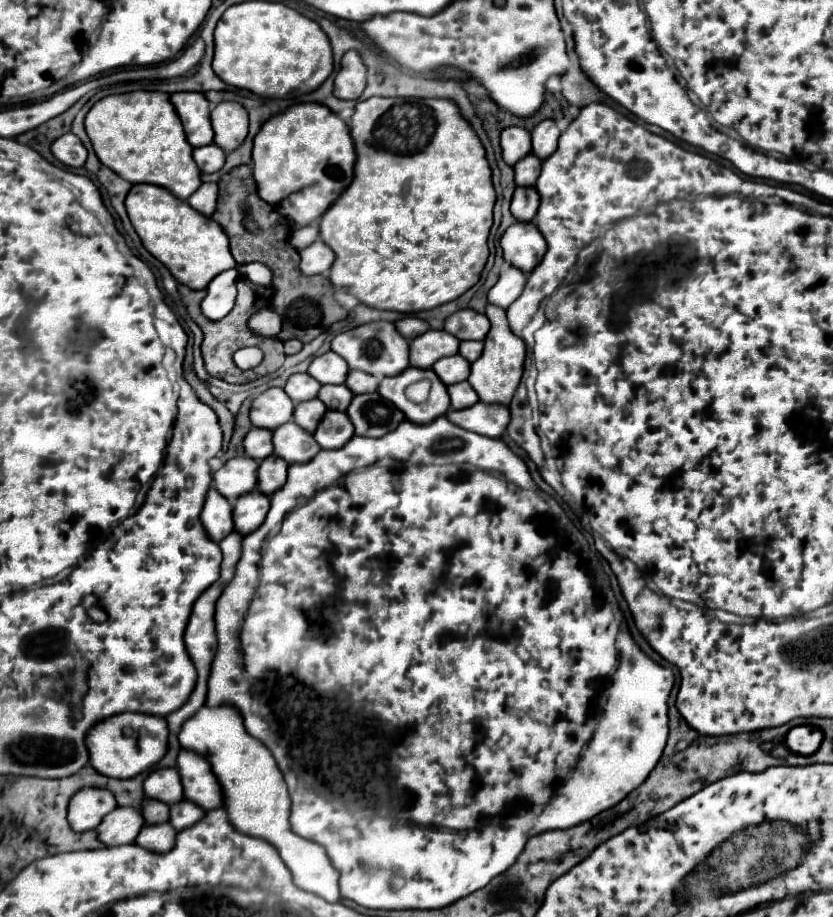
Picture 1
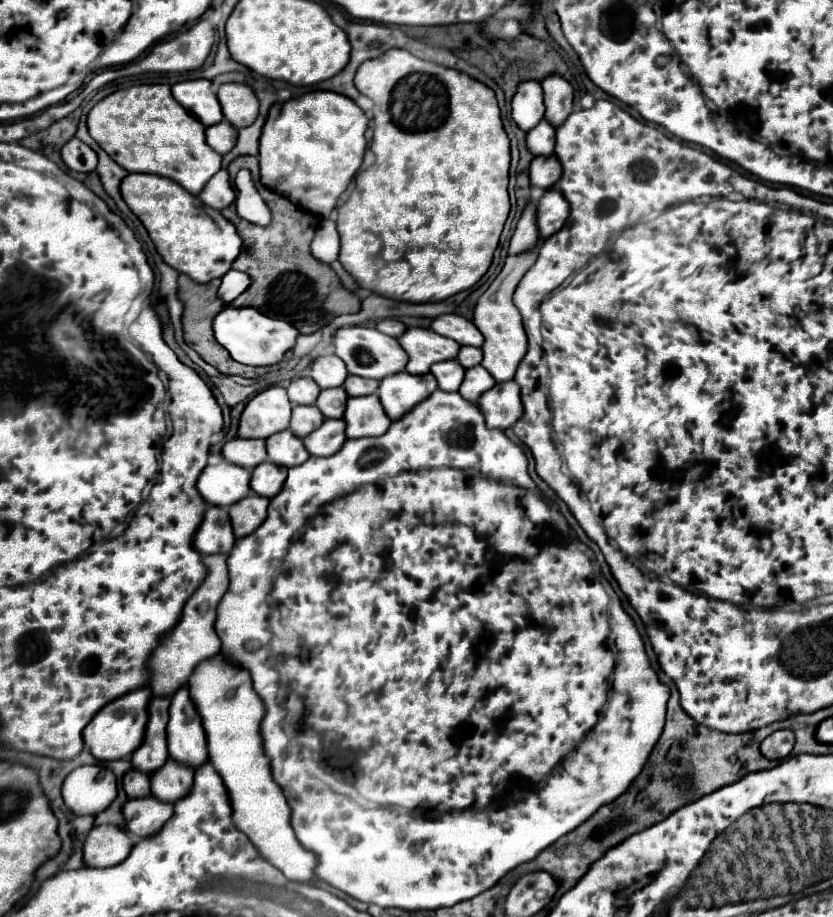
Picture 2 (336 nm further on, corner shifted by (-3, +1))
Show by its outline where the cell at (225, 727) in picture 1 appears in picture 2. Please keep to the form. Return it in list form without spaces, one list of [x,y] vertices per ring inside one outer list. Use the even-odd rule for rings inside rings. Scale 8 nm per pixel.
[[[217,654],[215,658],[209,658],[209,660],[201,662],[195,668],[195,672],[189,678],[189,696],[191,696],[199,716],[203,720],[203,728],[205,728],[205,734],[207,734],[209,762],[219,772],[219,776],[223,778],[223,782],[229,790],[235,826],[253,842],[257,852],[265,860],[269,860],[275,868],[279,868],[289,880],[293,880],[293,882],[313,882],[315,880],[315,854],[305,850],[299,844],[299,840],[295,838],[291,822],[289,822],[291,820],[291,808],[285,800],[283,790],[271,778],[269,758],[265,756],[263,746],[261,746],[261,738],[259,738],[259,722],[265,714],[265,704],[255,694],[255,690],[251,688],[249,674],[245,670],[229,664],[221,654]]]

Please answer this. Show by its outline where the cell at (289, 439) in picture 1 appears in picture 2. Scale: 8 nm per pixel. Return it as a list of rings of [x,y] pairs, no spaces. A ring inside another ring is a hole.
[[[291,430],[277,432],[267,438],[267,458],[277,466],[299,466],[309,458],[307,448],[303,448],[303,440],[297,438]]]

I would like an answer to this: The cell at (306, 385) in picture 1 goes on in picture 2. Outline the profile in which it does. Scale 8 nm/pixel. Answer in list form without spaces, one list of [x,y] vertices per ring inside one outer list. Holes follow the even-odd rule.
[[[297,378],[289,384],[289,400],[293,406],[315,404],[321,388],[313,378]]]

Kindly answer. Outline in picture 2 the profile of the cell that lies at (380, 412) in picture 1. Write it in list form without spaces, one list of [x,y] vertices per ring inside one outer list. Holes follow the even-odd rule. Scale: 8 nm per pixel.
[[[377,394],[349,398],[343,420],[347,422],[347,438],[381,436],[391,426],[391,420],[385,414]]]

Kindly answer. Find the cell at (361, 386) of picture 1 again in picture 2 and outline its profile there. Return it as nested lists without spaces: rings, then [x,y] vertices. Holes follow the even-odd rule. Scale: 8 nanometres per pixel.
[[[347,376],[343,388],[349,396],[367,396],[367,394],[377,392],[379,380],[369,380],[369,378],[361,378],[361,376]]]

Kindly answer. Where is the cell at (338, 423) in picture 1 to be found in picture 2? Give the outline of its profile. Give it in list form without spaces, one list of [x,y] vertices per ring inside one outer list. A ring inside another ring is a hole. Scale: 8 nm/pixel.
[[[325,420],[315,432],[303,438],[305,448],[311,456],[333,456],[345,444],[345,422],[343,420]]]

